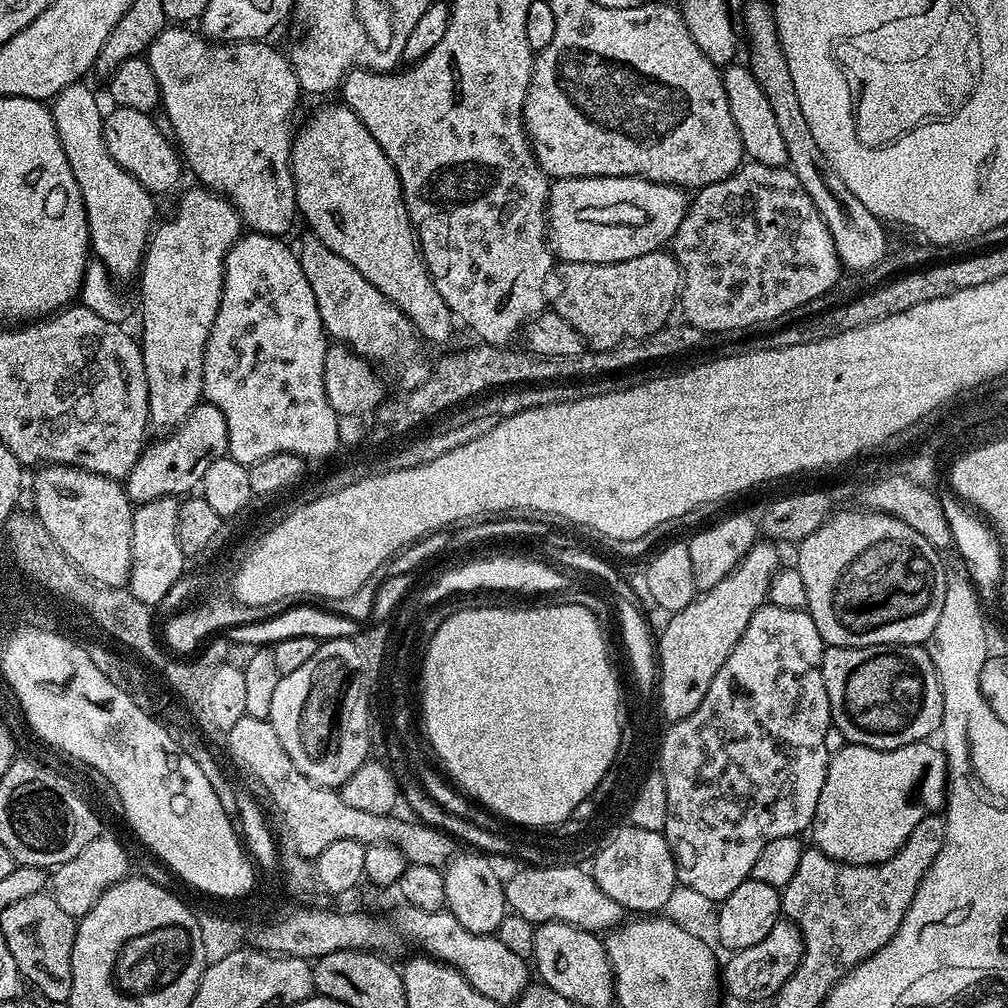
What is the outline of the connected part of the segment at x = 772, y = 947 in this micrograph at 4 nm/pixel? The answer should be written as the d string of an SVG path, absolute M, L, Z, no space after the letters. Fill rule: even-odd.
M787 919L778 920L774 929L770 930L770 933L766 934L760 942L746 947L745 950L731 953L727 957L729 960L722 968L722 984L725 993L744 1002L764 999L767 1001L792 977L803 953L804 939L799 928Z

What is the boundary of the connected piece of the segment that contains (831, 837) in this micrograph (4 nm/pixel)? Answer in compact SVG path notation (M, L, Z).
M932 742L907 744L894 750L878 750L877 748L862 746L861 744L845 743L842 750L831 753L828 761L826 782L822 786L822 794L818 798L818 810L814 810L814 818L812 819L812 827L810 829L811 843L819 848L821 852L825 852L830 858L841 860L847 864L881 864L886 862L886 858L893 856L908 841L914 826L918 826L918 822L922 822L922 818L939 813L945 807L948 788L948 757L944 755L937 745L935 748Z

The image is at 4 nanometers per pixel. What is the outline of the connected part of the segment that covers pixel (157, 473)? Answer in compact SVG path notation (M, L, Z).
M207 402L197 404L192 413L176 428L171 429L161 440L156 440L147 445L140 457L130 470L126 478L126 491L128 499L133 505L145 504L151 500L157 500L163 496L183 497L193 490L201 487L201 480L214 462L228 456L228 431L226 430L226 418L222 418L222 410L218 406Z

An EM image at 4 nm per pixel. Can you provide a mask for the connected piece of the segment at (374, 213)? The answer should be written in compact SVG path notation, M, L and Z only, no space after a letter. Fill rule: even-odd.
M343 102L328 104L325 108L318 109L301 128L299 125L292 141L292 177L296 187L296 210L302 220L304 216L305 222L312 227L309 228L311 235L319 238L330 250L334 250L334 254L338 254L338 258L346 258L346 262L350 262L350 266L354 266L354 270L358 270L358 274L362 274L362 278L366 278L366 282L370 282L370 286L382 290L382 294L386 294L386 298L390 298L394 302L394 306L398 306L412 319L412 323L415 324L416 331L421 337L426 340L428 338L432 344L446 343L452 336L454 317L451 310L446 306L446 302L442 302L442 294L438 294L438 290L432 281L432 275L428 273L428 268L424 265L424 258L420 255L420 245L416 242L416 230L412 227L408 217L400 179L390 162L390 158L386 158L382 146L378 146L378 142L374 142L374 134L370 134L370 130L366 130L366 126L358 118L358 114L354 114L354 110L347 108Z

